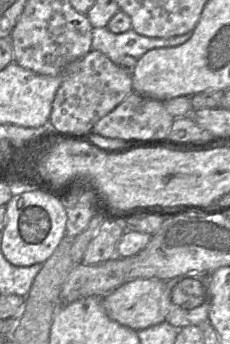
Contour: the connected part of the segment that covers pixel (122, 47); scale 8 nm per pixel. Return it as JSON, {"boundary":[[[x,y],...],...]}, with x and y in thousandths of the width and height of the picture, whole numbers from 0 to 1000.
{"boundary":[[[465,78],[400,84],[396,137],[461,160],[491,183],[517,186],[539,163],[604,172],[670,140],[791,131],[835,105],[835,90],[739,110],[661,110],[565,84],[539,96],[491,96]]]}

